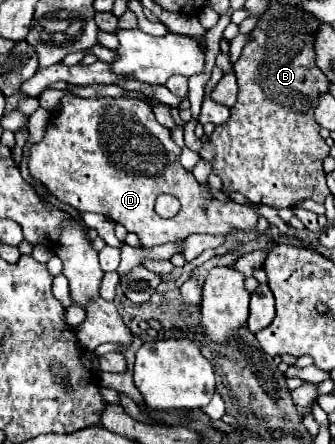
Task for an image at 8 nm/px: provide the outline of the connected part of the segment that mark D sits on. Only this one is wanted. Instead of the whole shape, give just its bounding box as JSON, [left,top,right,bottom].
[28,96,258,248]

